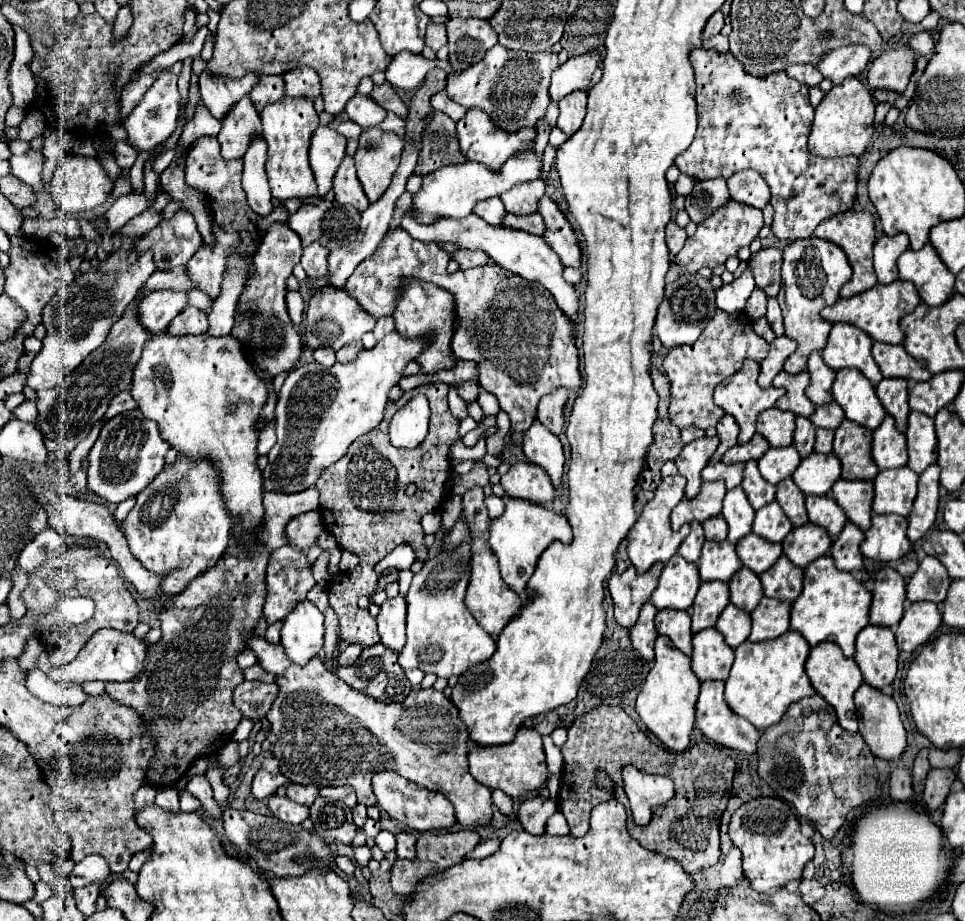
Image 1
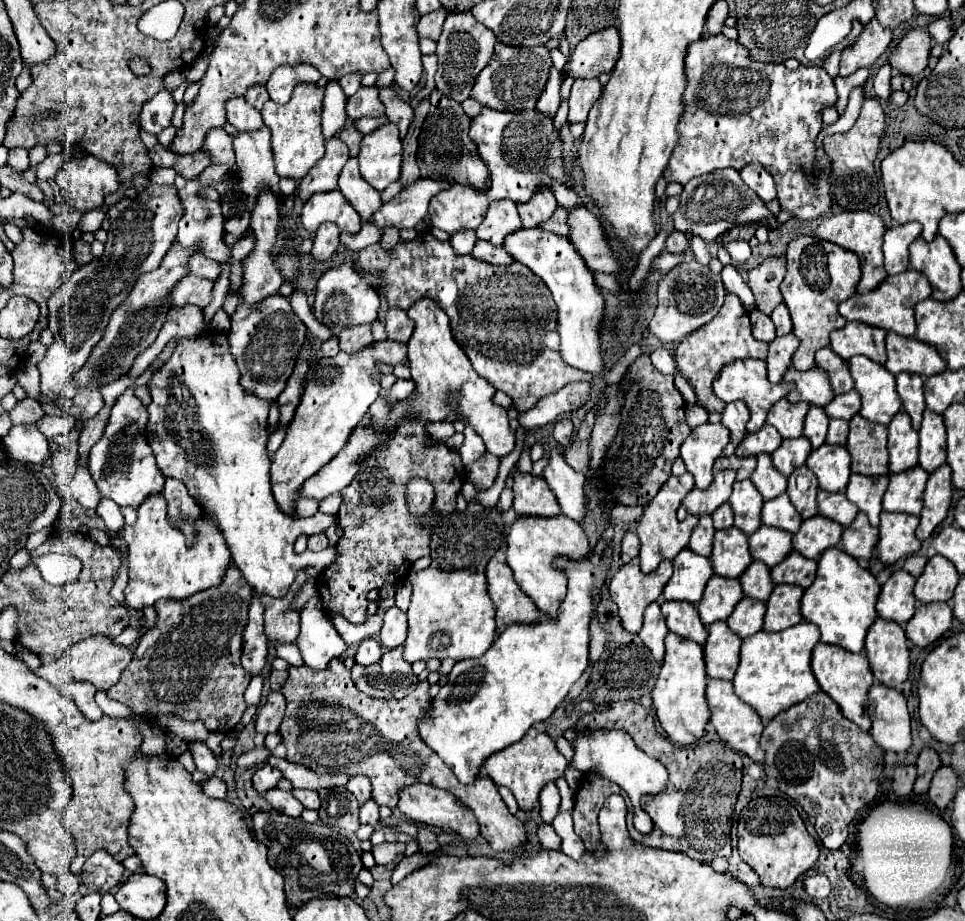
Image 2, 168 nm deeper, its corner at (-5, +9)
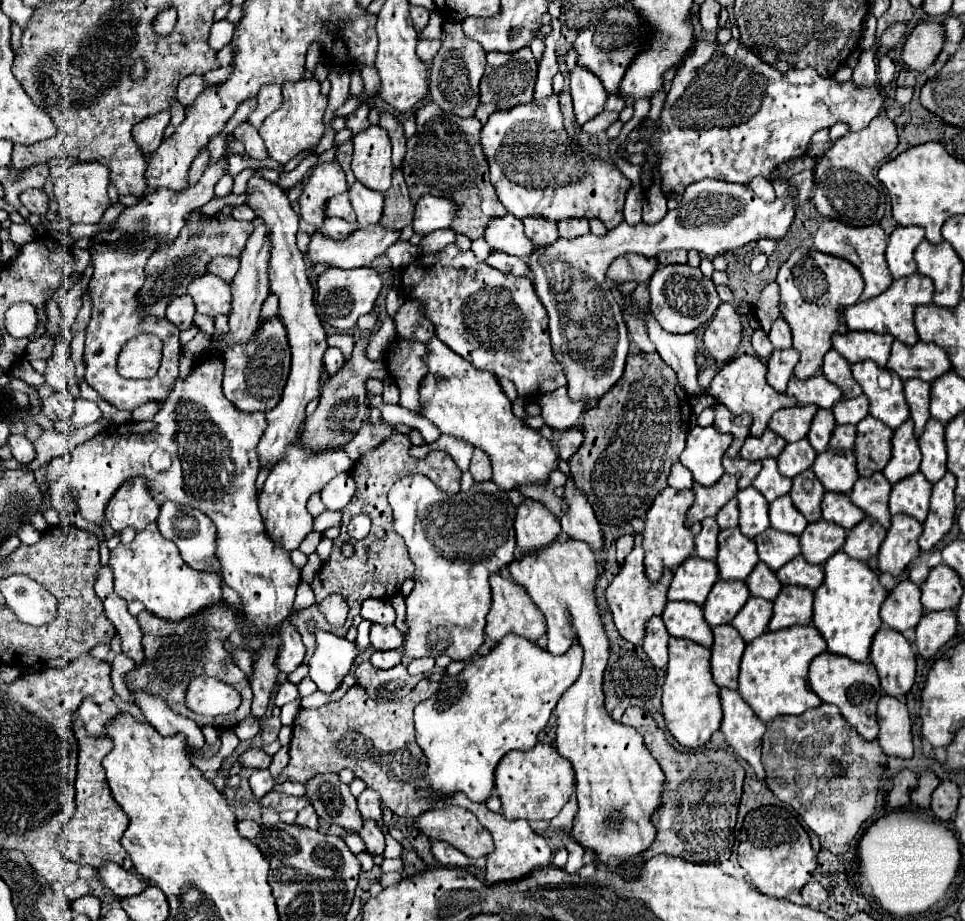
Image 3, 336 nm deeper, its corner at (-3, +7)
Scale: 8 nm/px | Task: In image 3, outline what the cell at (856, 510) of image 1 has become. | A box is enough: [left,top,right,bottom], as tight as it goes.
[850,472,890,528]

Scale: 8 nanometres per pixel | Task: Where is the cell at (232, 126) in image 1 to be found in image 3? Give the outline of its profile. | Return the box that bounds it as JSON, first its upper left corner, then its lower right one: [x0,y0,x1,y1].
[246,174,326,466]

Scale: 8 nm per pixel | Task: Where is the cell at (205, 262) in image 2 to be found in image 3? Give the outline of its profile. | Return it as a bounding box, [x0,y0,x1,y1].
[208,256,238,282]

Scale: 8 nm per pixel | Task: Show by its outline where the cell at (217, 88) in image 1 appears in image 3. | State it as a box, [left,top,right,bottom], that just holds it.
[234,122,268,158]

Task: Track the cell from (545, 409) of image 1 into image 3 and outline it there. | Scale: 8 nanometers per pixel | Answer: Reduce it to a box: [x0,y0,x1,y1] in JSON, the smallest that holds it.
[558,428,582,460]

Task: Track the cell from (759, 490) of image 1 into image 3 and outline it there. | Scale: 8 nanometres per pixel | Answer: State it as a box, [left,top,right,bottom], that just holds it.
[752,458,792,502]

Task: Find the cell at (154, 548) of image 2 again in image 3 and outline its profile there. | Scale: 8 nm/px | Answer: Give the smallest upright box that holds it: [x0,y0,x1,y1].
[110,524,222,622]

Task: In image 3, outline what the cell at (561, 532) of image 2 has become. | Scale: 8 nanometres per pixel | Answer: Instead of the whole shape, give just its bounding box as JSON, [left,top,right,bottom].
[510,536,664,864]

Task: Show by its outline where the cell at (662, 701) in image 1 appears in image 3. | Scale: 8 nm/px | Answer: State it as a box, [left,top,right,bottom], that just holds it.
[662,638,722,748]

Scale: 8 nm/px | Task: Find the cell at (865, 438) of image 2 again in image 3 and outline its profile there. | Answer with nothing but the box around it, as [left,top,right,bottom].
[854,416,892,476]

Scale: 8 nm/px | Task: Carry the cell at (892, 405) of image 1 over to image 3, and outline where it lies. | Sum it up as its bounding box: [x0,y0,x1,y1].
[904,380,930,436]

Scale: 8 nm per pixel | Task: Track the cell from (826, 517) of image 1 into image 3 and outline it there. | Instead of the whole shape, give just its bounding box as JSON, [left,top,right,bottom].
[822,492,864,530]

